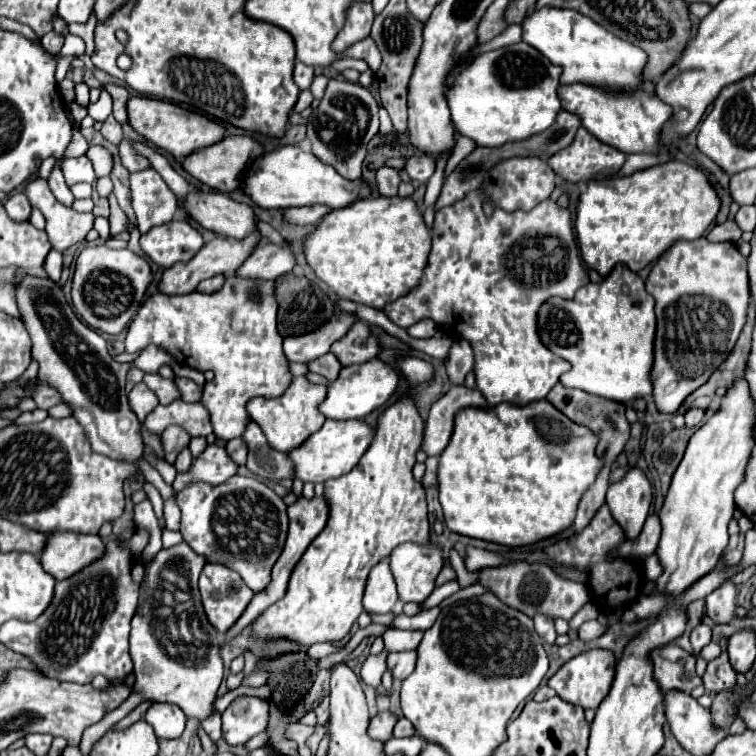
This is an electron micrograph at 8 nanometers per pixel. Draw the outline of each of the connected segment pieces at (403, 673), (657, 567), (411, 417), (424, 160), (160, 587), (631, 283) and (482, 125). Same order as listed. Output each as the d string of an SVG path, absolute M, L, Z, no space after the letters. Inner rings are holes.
M410 650L410 652L388 654L386 664L388 664L388 670L392 672L392 676L394 676L396 680L404 680L404 678L408 678L410 672L414 672L414 666L416 666L416 652Z
M652 554L652 556L644 558L644 562L642 562L642 574L646 576L646 580L648 580L648 582L658 580L662 572L664 572L664 566L660 564L660 560L658 560L658 556L656 556L656 554Z
M404 392L392 406L388 406L380 416L374 428L372 444L360 462L344 476L330 478L324 482L324 498L328 502L330 514L324 530L314 538L308 546L306 554L300 558L298 566L292 572L290 586L286 596L270 606L258 620L254 622L254 632L260 638L290 638L300 644L314 644L326 640L342 640L362 610L362 594L368 572L372 566L390 556L390 552L404 544L430 544L430 522L426 510L426 492L420 482L412 478L412 466L416 464L416 452L420 448L424 430L424 420L416 408L416 400L412 392Z
M418 154L418 156L412 156L408 158L404 170L408 172L408 176L412 180L420 180L422 184L428 182L428 178L434 174L436 170L436 160L430 158L428 154Z
M184 540L178 546L162 548L150 562L144 564L144 580L140 584L140 604L132 618L132 632L130 632L130 656L134 662L134 674L136 684L132 688L132 694L118 706L116 710L110 710L100 722L88 726L84 730L80 746L86 750L92 750L92 742L96 742L100 736L104 736L112 724L120 722L124 716L128 716L138 704L142 702L172 702L178 704L188 718L208 718L212 714L212 702L216 698L216 690L222 682L224 666L220 658L220 646L218 646L218 632L214 626L210 626L206 612L202 608L200 590L198 590L198 576L202 572L206 558L196 554Z
M624 264L600 284L586 284L572 300L552 296L538 310L538 334L544 346L572 364L560 382L624 404L650 396L654 330L654 298L644 290L644 280Z
M518 42L512 46L504 46L504 48L480 54L458 76L454 86L446 90L452 122L462 136L472 138L478 146L502 146L506 142L526 140L534 134L548 130L556 122L556 116L562 110L562 102L558 98L560 76L562 76L562 68L550 64L546 56L542 56L534 46L526 42Z

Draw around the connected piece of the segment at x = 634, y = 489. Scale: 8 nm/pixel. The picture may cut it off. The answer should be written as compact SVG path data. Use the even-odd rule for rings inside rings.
M632 466L622 480L610 484L606 502L620 526L626 528L626 536L636 538L652 504L652 484L646 472Z

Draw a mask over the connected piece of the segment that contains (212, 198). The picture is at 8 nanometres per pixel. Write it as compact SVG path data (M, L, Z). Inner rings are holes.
M190 192L186 198L186 210L202 228L216 232L218 236L244 240L246 236L260 232L254 210L224 194Z

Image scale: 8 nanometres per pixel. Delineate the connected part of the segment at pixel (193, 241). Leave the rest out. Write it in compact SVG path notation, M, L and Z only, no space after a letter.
M174 218L174 222L154 226L142 234L140 246L150 260L162 268L168 268L178 262L190 262L190 258L194 258L204 246L204 240L186 220Z

